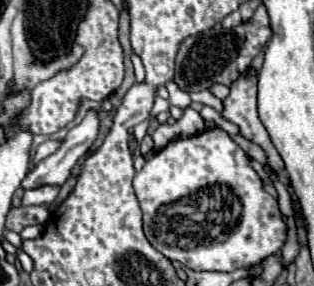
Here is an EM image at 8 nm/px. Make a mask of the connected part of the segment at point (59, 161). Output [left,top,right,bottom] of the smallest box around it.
[22,111,98,189]

